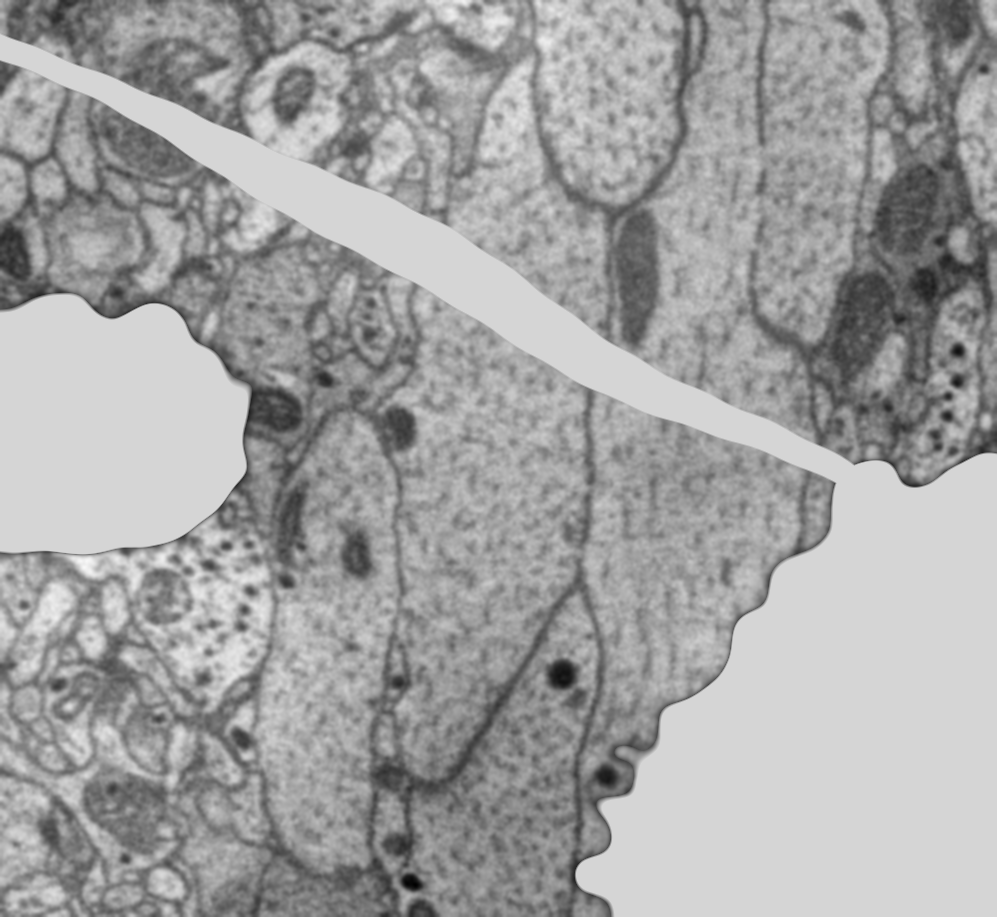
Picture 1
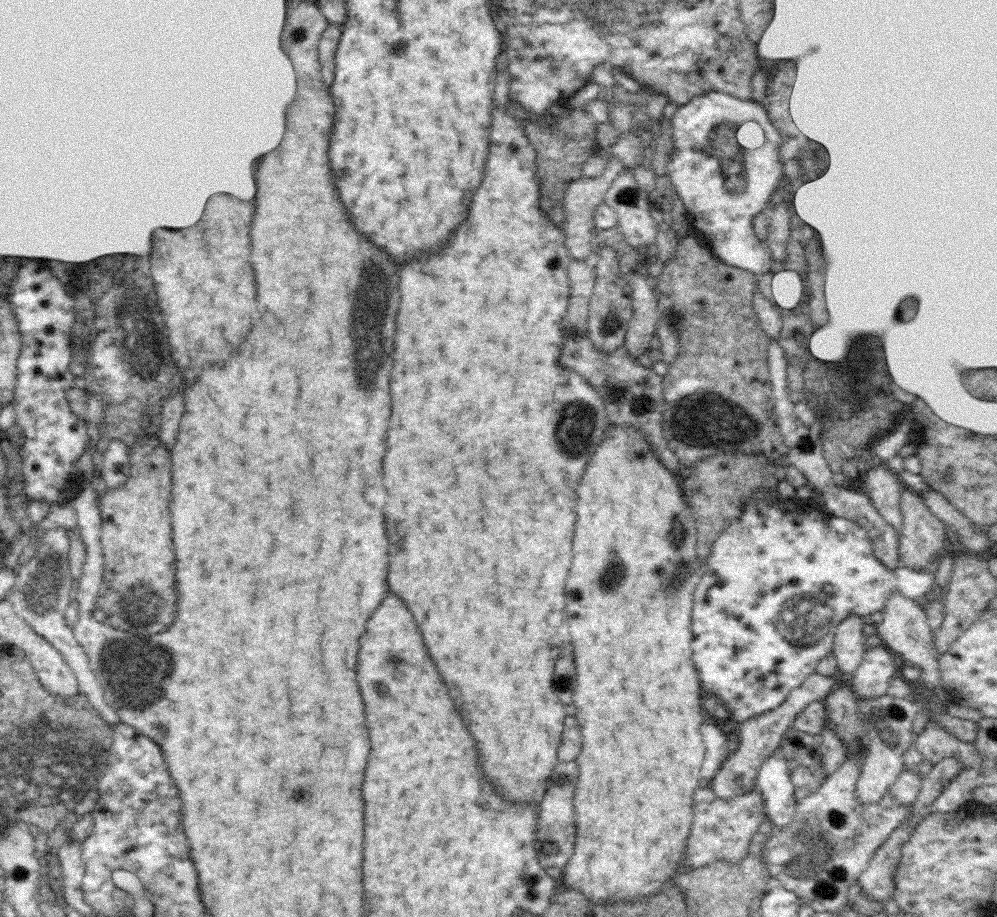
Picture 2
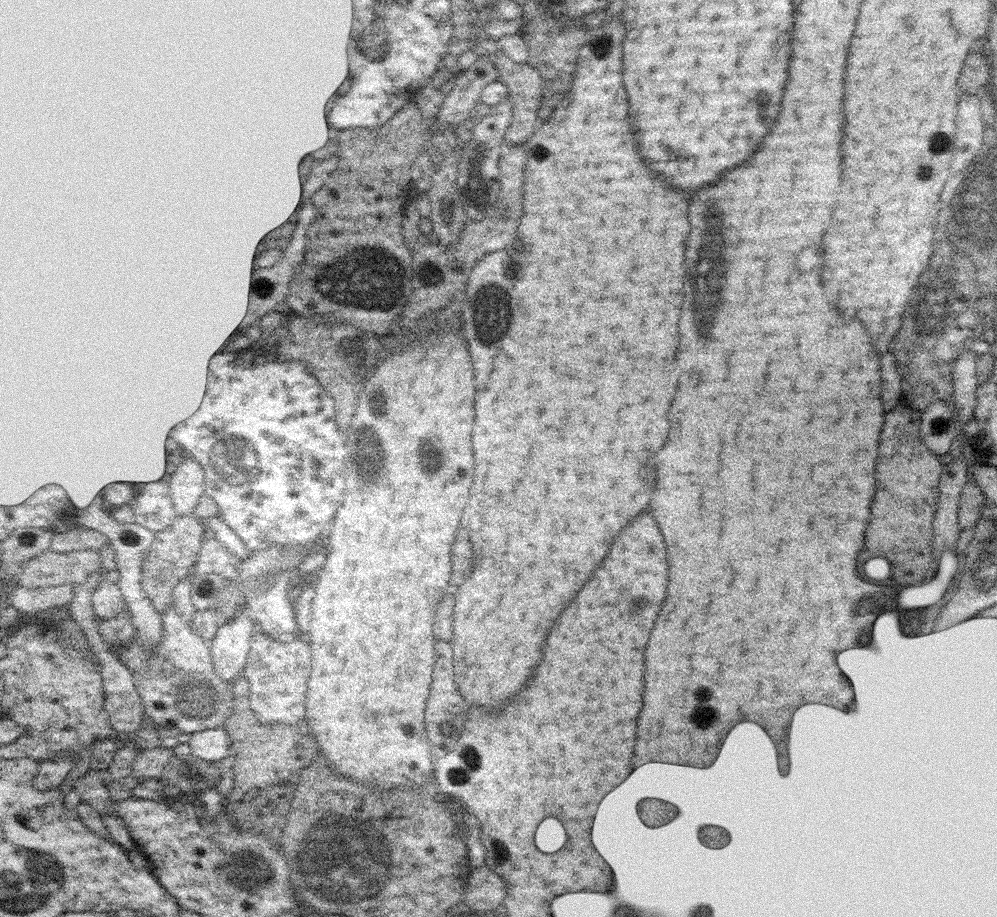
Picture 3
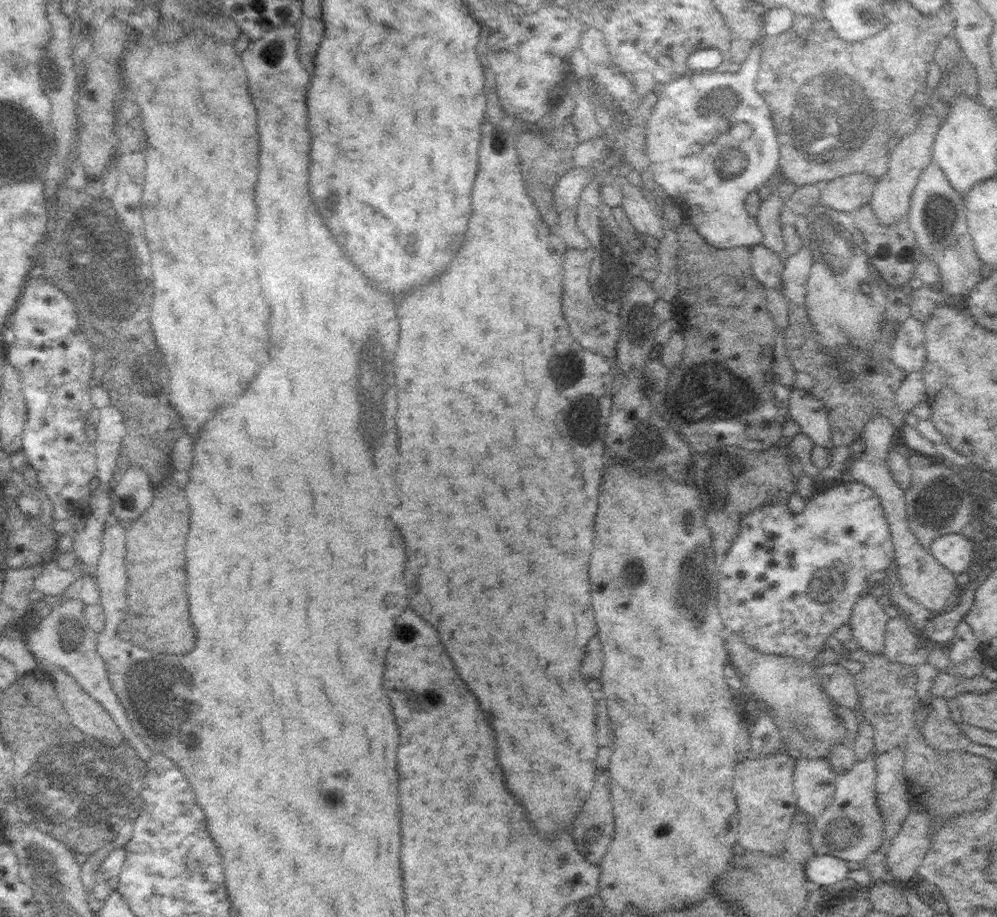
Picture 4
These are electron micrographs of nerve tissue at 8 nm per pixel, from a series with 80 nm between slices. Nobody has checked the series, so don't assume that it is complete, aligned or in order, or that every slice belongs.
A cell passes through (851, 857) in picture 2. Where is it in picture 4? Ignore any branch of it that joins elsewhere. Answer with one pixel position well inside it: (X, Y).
(852, 827)

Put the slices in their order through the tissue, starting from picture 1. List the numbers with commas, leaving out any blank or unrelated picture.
1, 2, 3, 4

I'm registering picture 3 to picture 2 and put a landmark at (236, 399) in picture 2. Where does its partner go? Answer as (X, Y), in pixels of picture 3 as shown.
(830, 337)

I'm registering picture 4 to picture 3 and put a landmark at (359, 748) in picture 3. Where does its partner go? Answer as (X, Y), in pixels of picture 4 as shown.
(676, 861)

